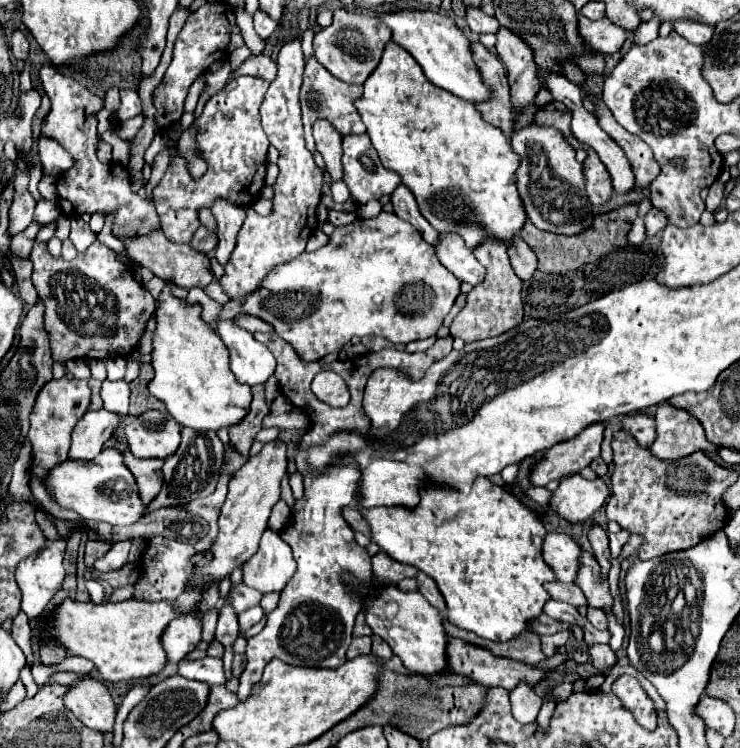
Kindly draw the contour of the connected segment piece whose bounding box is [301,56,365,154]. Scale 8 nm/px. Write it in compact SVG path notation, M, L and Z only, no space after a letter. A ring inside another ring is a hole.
M315 56L307 60L303 72L303 84L301 84L301 112L303 112L303 126L305 126L305 142L313 154L315 154L313 124L317 120L329 120L339 134L365 134L365 124L361 122L361 116L353 106L353 100L359 98L361 92L363 92L361 86L345 84L337 80L331 72L325 72L325 68L317 62Z

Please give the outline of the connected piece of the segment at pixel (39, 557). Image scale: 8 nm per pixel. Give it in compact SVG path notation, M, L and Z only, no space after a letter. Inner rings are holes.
M47 542L43 550L35 556L31 554L17 566L17 584L23 592L21 610L29 616L41 616L45 612L49 600L59 592L61 582L65 578L63 568L63 552L65 542Z

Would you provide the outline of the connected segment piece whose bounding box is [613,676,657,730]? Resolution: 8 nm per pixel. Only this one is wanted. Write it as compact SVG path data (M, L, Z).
M619 676L613 682L613 694L623 702L623 708L627 708L637 720L637 724L641 724L645 730L653 730L657 726L657 714L653 702L647 698L637 678Z

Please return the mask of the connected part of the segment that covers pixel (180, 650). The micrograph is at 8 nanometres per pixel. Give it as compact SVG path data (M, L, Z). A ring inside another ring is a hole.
M183 616L169 622L169 626L161 636L167 662L183 660L191 650L195 650L199 640L201 640L201 622L197 618Z

